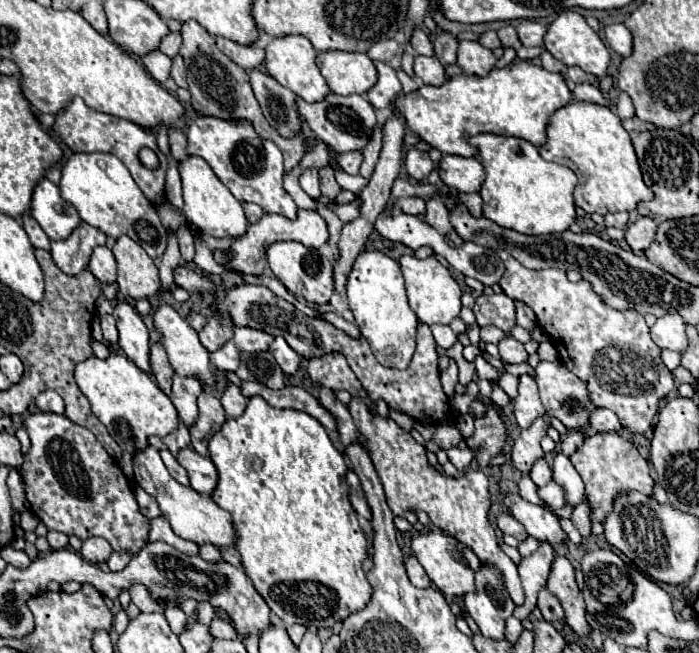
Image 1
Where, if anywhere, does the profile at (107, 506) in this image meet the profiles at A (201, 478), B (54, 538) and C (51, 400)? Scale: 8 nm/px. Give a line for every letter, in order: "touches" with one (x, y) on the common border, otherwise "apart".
A: apart
B: touches (59, 531)
C: touches (50, 411)

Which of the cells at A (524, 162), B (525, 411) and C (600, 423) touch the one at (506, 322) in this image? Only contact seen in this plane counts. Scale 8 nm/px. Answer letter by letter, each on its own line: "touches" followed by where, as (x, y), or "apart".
A: apart
B: apart
C: apart

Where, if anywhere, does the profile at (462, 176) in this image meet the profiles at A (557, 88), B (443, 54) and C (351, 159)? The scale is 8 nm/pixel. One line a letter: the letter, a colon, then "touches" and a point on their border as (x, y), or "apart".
A: touches (460, 155)
B: apart
C: apart

